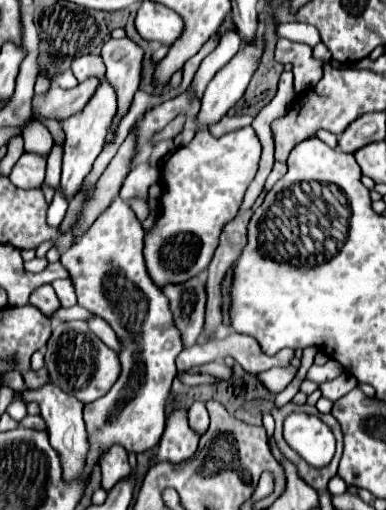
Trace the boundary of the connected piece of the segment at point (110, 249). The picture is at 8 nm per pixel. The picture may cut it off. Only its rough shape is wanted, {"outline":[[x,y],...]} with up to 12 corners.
{"outline":[[117,197],[61,253],[77,305],[121,343],[85,405],[95,465],[163,435],[183,349]]}

